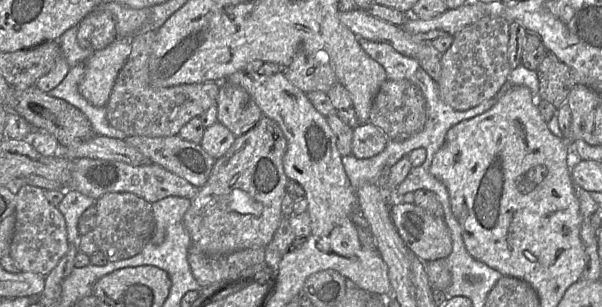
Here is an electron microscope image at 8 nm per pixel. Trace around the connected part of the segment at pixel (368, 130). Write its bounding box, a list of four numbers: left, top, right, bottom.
[352,122,389,159]

